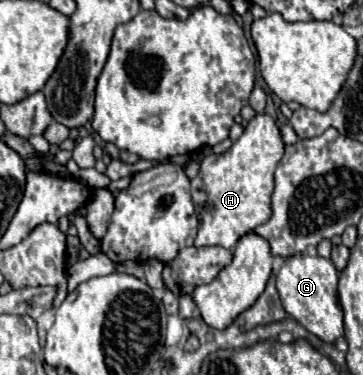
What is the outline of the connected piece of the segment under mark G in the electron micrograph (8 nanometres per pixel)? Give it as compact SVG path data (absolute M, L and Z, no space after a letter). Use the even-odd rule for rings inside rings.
M296 254L286 258L284 266L276 276L276 288L280 292L284 310L308 332L330 344L344 336L344 312L338 302L338 270L330 260L308 254Z

